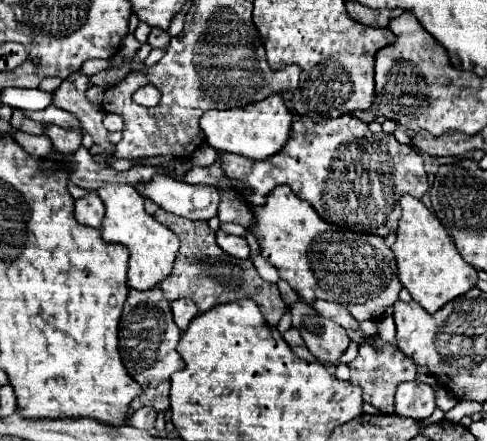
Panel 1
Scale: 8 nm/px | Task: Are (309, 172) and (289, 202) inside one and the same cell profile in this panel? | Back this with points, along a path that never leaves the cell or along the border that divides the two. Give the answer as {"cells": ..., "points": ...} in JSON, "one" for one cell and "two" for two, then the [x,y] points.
{"cells":"two","points":[[250,204],[264,205],[265,197],[274,188],[284,184],[289,185],[293,193],[296,193],[297,197],[308,201],[325,221],[339,227]]}

